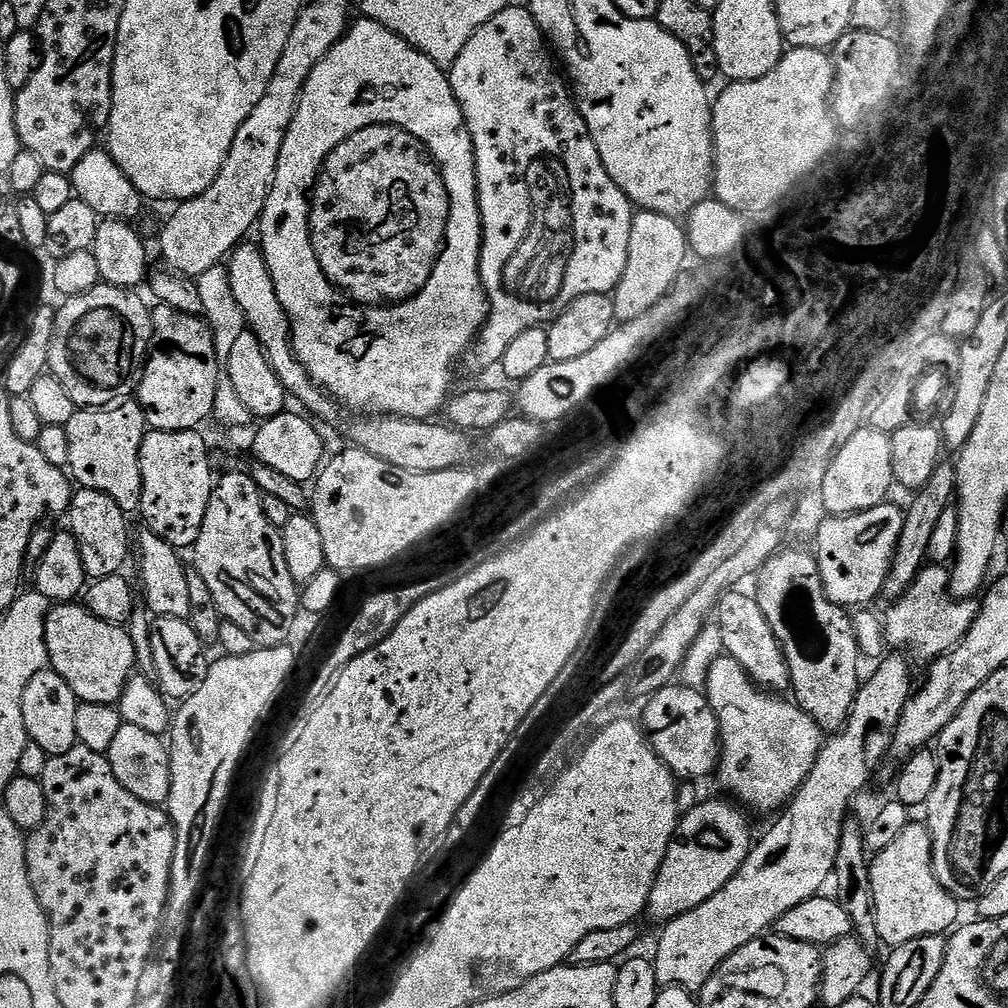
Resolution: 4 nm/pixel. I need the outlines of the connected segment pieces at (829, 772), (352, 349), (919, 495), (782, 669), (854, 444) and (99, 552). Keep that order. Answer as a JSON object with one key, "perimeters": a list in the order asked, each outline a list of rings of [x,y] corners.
{"perimeters":[[[[888,654],[883,657],[875,665],[876,668],[872,672],[872,677],[868,681],[866,679],[859,685],[856,696],[853,698],[852,708],[848,712],[848,720],[845,721],[844,727],[837,732],[831,733],[821,743],[820,753],[814,762],[814,768],[810,770],[810,774],[806,774],[806,778],[802,782],[799,790],[792,795],[792,799],[788,801],[786,807],[775,817],[776,825],[765,834],[764,837],[757,839],[752,846],[752,853],[746,858],[746,862],[742,862],[742,866],[738,870],[738,874],[734,878],[730,878],[730,882],[726,882],[726,886],[722,886],[722,890],[718,890],[718,894],[714,894],[714,898],[706,898],[706,902],[702,902],[702,906],[694,906],[694,910],[690,910],[686,914],[679,916],[677,920],[669,920],[663,925],[660,941],[656,944],[656,956],[654,955],[654,963],[656,965],[656,977],[662,986],[675,986],[677,988],[686,988],[689,992],[696,994],[704,987],[704,984],[718,970],[718,966],[722,962],[726,962],[726,958],[730,958],[730,954],[734,954],[742,946],[746,946],[751,940],[758,939],[759,936],[765,935],[775,925],[776,921],[782,918],[782,914],[786,914],[786,910],[794,910],[794,906],[798,906],[798,902],[806,902],[811,896],[821,895],[824,883],[833,879],[833,868],[835,866],[835,858],[838,856],[839,838],[842,834],[843,822],[849,815],[848,807],[852,804],[852,799],[863,790],[868,784],[868,779],[872,776],[872,771],[880,764],[884,752],[889,751],[892,744],[892,734],[896,730],[896,726],[902,716],[902,710],[906,706],[906,702],[911,698],[914,691],[914,683],[912,684],[912,672],[908,669],[908,664],[903,660],[903,655]]],[[[357,20],[357,24],[355,21],[333,46],[330,54],[318,62],[302,90],[294,118],[286,129],[282,154],[278,154],[274,186],[260,216],[258,247],[264,253],[270,278],[274,278],[278,302],[282,302],[288,315],[296,360],[306,370],[308,377],[337,404],[347,411],[349,408],[352,414],[363,414],[368,418],[401,416],[407,420],[428,420],[435,417],[432,415],[439,408],[441,411],[447,405],[453,391],[452,367],[472,347],[472,341],[479,336],[484,321],[488,319],[488,292],[480,277],[482,214],[474,142],[460,104],[454,98],[447,71],[410,46],[410,42],[386,30],[386,26],[373,20]]],[[[940,462],[936,465],[934,474],[926,486],[919,489],[909,506],[905,509],[902,533],[899,534],[898,546],[895,548],[895,557],[892,560],[891,572],[887,576],[881,595],[894,602],[913,584],[928,557],[930,537],[934,534],[935,523],[948,509],[955,497],[956,469],[953,463]]],[[[729,590],[724,593],[724,602],[721,610],[716,612],[714,621],[715,627],[720,629],[720,637],[722,638],[722,649],[727,655],[734,658],[734,662],[738,662],[738,666],[742,666],[742,670],[746,670],[746,674],[761,690],[767,690],[772,694],[784,694],[789,691],[791,682],[790,670],[787,668],[786,658],[783,656],[782,646],[779,645],[774,631],[770,628],[770,623],[766,620],[766,616],[762,614],[762,609],[756,601],[755,595],[748,596],[744,590]]],[[[871,426],[860,427],[829,463],[822,482],[822,502],[828,516],[849,516],[885,503],[888,491],[894,488],[890,462],[889,433],[879,432]]],[[[77,487],[72,501],[68,504],[67,531],[78,542],[78,554],[82,554],[82,566],[89,581],[110,578],[123,573],[124,563],[128,560],[128,520],[129,513],[114,502],[114,498],[98,490]]]]}

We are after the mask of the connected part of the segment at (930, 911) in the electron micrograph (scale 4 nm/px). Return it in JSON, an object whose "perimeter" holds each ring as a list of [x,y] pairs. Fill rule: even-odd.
{"perimeter":[[[910,822],[886,850],[870,860],[873,920],[885,945],[914,942],[914,938],[944,936],[957,927],[961,901],[951,896],[938,882],[932,869],[932,836],[923,823]]]}

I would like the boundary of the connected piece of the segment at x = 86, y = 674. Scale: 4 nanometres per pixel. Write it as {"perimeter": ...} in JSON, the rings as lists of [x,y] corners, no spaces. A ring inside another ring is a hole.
{"perimeter":[[[80,602],[49,607],[44,625],[51,671],[66,678],[66,686],[74,690],[77,701],[115,705],[136,667],[134,642],[127,627],[94,618]]]}

